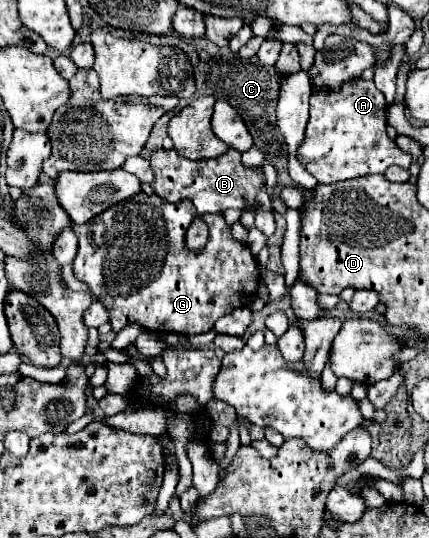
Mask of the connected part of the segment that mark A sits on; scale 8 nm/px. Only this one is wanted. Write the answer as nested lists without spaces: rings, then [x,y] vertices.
[[[350,80],[340,92],[318,88],[310,96],[310,120],[304,140],[298,148],[298,160],[320,184],[360,178],[366,174],[384,174],[392,164],[408,168],[412,156],[396,146],[386,134],[386,100],[372,80]]]

